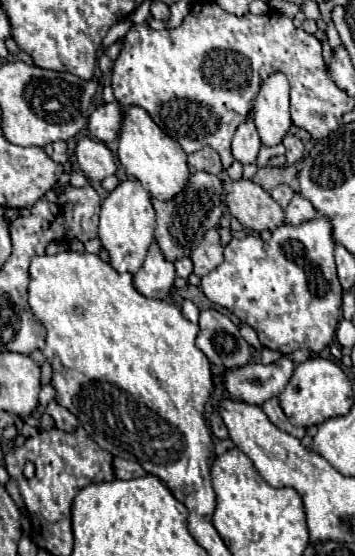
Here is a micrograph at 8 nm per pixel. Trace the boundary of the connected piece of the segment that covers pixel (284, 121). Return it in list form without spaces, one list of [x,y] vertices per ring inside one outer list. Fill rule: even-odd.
[[[283,74],[267,78],[257,94],[251,118],[263,146],[277,146],[291,126],[289,84]]]

